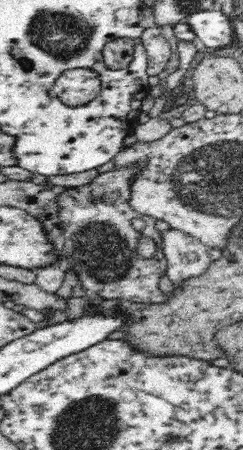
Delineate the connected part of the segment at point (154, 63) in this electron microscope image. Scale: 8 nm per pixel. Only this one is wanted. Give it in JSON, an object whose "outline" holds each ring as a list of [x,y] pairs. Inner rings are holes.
{"outline":[[[147,28],[140,38],[148,57],[147,72],[149,76],[161,75],[171,58],[169,42],[161,34],[161,28]]]}

